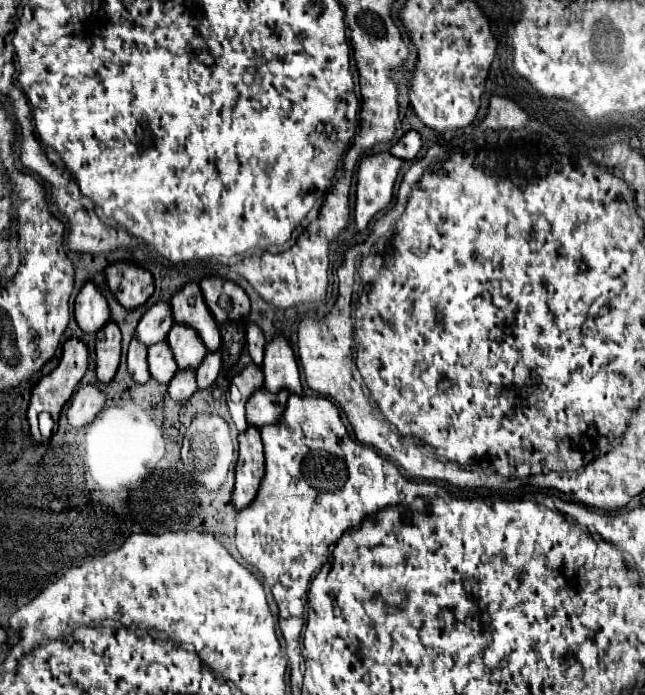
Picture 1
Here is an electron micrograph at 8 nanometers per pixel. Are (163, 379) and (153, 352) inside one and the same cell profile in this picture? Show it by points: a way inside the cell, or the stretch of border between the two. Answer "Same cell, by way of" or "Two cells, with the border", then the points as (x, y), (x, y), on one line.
Same cell, by way of (155, 361)

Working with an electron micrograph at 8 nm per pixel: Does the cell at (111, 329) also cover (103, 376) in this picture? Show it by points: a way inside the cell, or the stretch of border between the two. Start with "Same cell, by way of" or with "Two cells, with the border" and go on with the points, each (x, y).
Same cell, by way of (117, 334)

